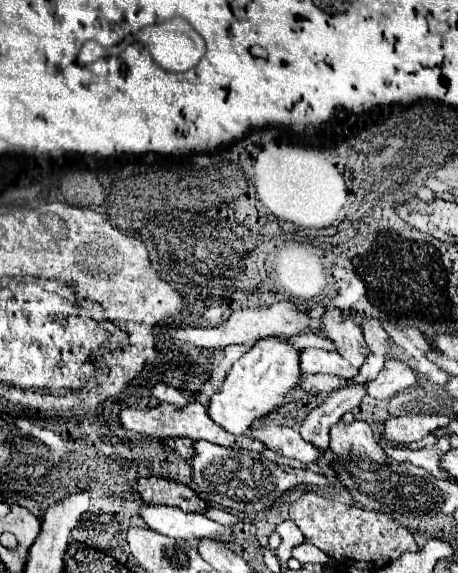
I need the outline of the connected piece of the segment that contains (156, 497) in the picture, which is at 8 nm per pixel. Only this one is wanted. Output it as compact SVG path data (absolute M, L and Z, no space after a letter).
M140 477L136 483L136 489L144 503L148 505L172 505L180 507L184 511L196 511L202 513L206 505L204 499L200 499L190 487L176 483L172 479L162 477Z

